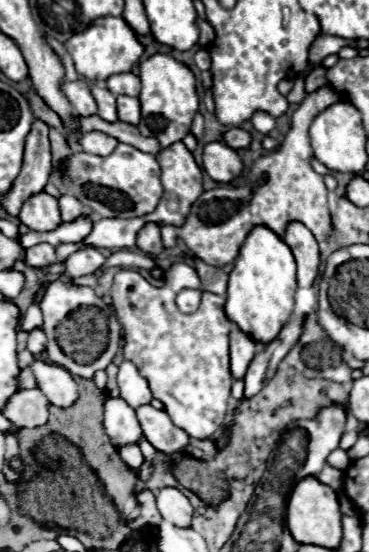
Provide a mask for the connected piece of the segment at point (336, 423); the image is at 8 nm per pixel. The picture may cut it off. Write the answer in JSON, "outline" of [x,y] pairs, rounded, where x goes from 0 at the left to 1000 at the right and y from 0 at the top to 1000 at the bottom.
{"outline":[[[889,737],[862,748],[856,759],[824,759],[802,766],[808,777],[829,781],[835,788],[835,810],[829,810],[829,832],[802,853],[802,868],[824,864],[856,864],[873,846],[883,842],[883,828],[916,810],[921,792],[938,777],[938,745],[921,737]]]}

